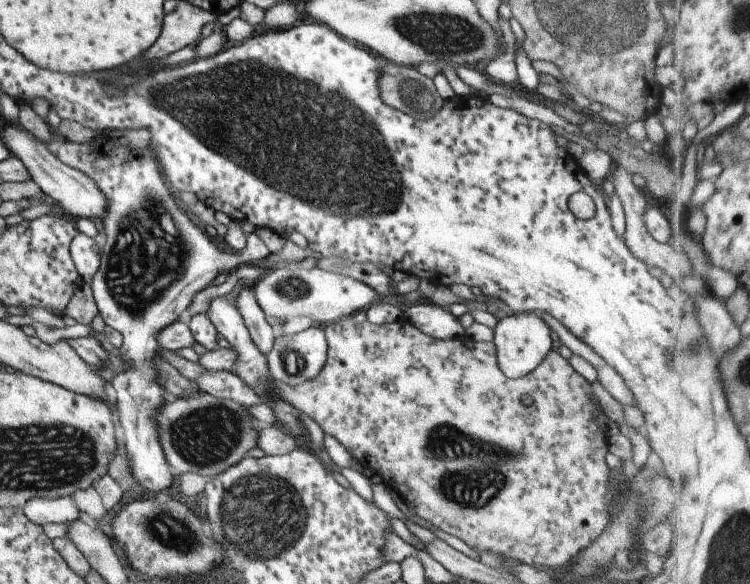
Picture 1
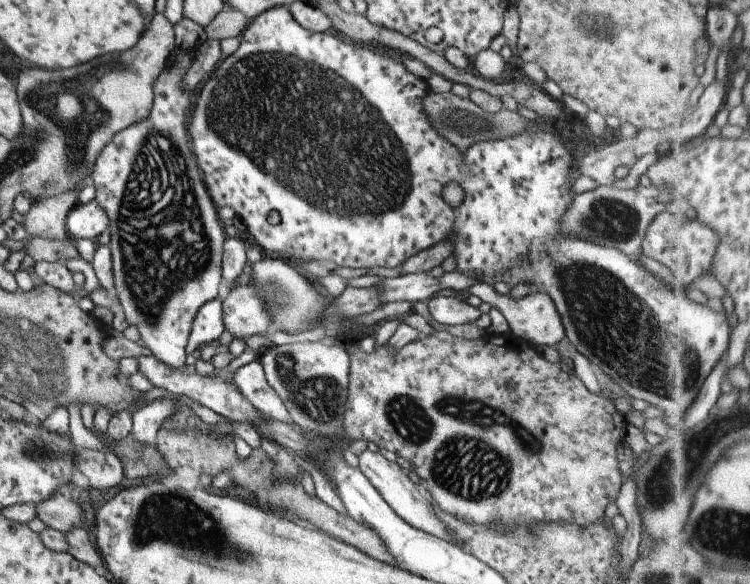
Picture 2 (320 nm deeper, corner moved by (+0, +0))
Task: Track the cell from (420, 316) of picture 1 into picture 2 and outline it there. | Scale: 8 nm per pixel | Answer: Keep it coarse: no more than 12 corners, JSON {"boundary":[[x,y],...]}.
{"boundary":[[433,296],[428,312],[442,324],[470,324],[478,307],[456,296]]}

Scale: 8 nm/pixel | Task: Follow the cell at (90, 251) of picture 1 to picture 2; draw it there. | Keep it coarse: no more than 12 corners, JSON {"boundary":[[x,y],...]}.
{"boundary":[[96,199],[76,203],[67,216],[67,232],[96,241],[110,219]]}

